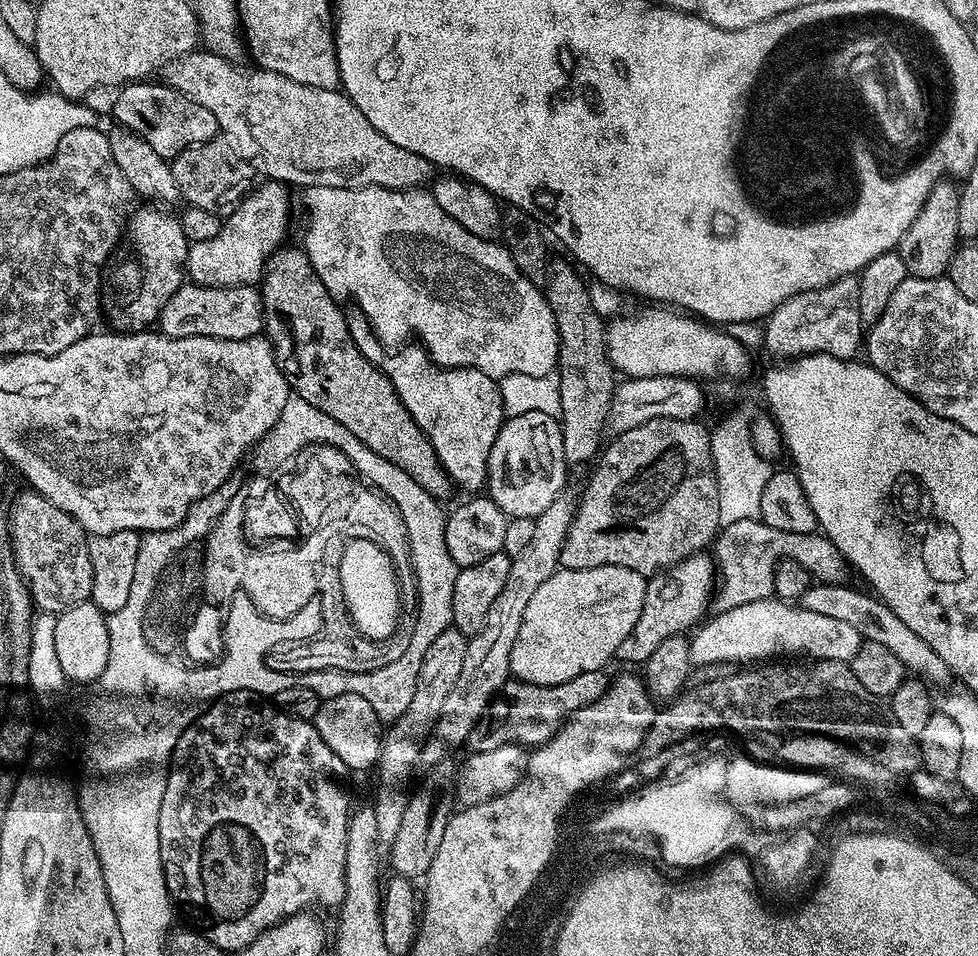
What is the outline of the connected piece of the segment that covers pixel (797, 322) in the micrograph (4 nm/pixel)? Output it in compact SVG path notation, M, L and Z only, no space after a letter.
M843 276L818 290L806 290L786 298L763 321L763 351L776 358L813 356L821 352L839 360L851 360L862 348L862 325L858 314L858 279Z

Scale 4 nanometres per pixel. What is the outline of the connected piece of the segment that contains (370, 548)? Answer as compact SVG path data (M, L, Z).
M357 537L344 545L336 580L340 583L343 605L351 623L367 640L382 641L398 630L402 618L394 560L371 537Z

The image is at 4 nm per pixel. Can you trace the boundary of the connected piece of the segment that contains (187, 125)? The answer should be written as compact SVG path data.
M133 82L125 84L119 89L116 101L112 104L112 112L116 115L115 123L119 127L133 132L146 142L150 147L158 150L158 154L165 158L177 156L195 144L210 142L220 132L220 123L206 106L198 106L186 94L169 88L167 83L152 84L153 82Z

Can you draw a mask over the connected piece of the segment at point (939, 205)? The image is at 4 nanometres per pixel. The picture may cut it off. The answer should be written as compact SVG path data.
M941 178L930 190L930 194L918 210L910 230L902 234L898 251L902 262L906 262L909 276L914 278L938 278L944 276L950 266L951 258L958 247L958 198L960 189L951 179Z

